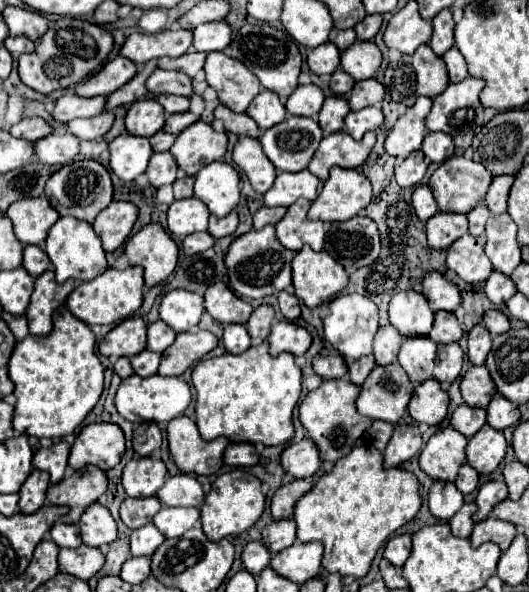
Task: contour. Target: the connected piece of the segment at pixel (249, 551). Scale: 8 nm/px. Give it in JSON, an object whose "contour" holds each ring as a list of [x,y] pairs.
{"contour":[[[248,542],[242,550],[242,564],[254,576],[258,576],[270,564],[270,558],[272,554],[262,542]]]}

